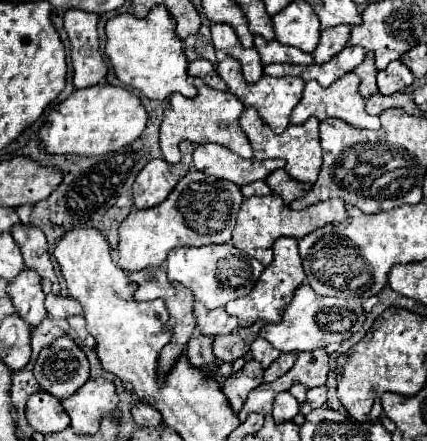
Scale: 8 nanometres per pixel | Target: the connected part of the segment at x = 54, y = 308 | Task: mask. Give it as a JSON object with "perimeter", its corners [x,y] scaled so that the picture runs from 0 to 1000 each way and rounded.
{"perimeter":[[[96,637],[101,664],[105,664],[105,696],[110,710],[129,723],[157,723],[166,714],[190,714],[190,692],[171,678],[171,673],[143,673],[143,669],[124,669],[119,664],[119,642],[115,637]]]}

